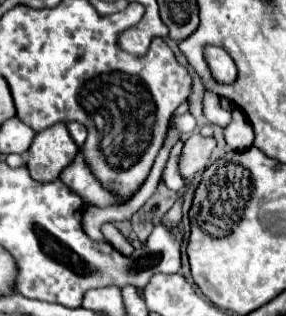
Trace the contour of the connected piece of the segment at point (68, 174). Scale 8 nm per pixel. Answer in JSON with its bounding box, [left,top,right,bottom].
[60,150,122,208]

